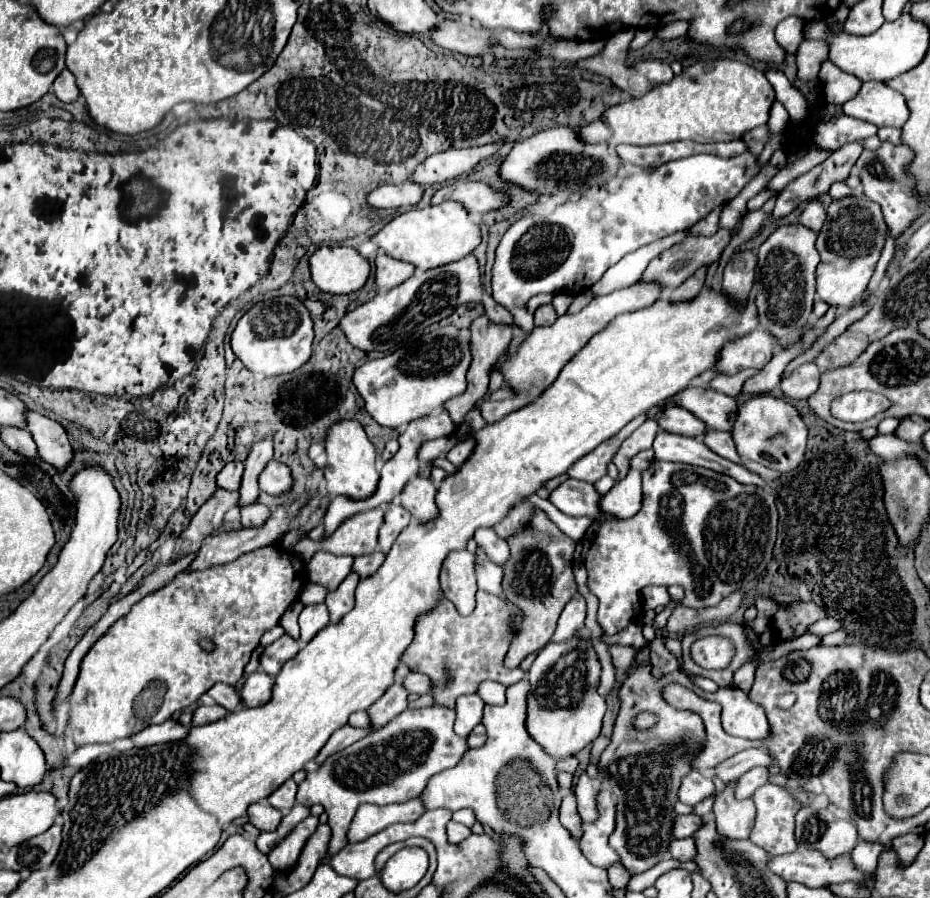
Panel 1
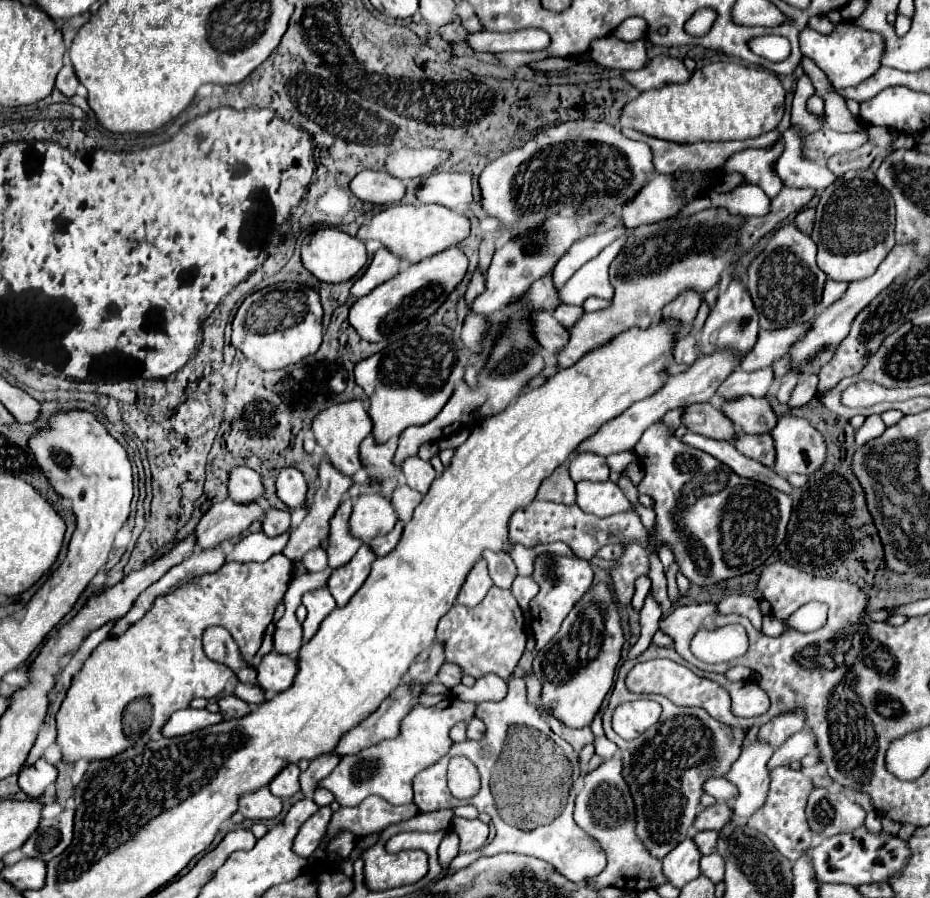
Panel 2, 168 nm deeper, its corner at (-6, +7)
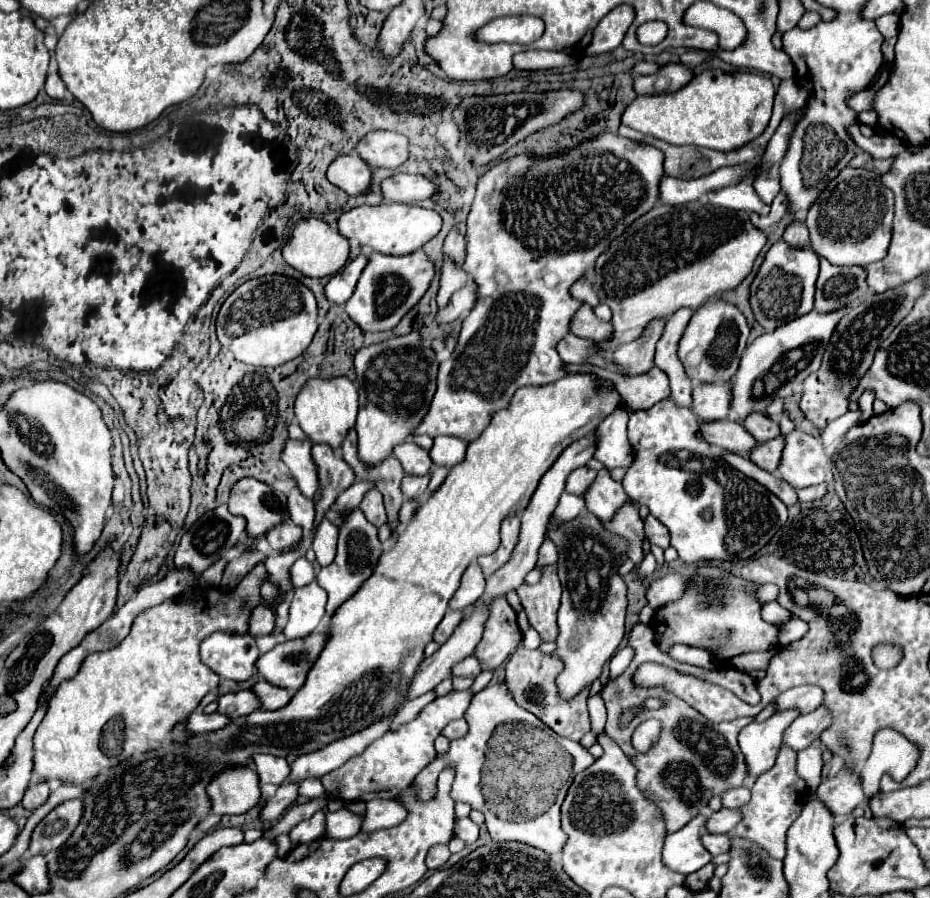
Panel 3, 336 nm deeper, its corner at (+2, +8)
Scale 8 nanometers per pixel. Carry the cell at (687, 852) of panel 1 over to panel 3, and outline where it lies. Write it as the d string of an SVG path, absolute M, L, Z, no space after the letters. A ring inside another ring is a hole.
M705 834L701 838L705 850L709 850L711 856L717 856L721 852L727 852L729 850L729 838L727 834Z

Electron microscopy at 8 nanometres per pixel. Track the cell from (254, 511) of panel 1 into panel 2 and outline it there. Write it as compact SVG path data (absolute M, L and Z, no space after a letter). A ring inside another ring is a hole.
M275 507L267 509L265 513L265 523L263 523L263 533L269 537L277 537L281 533L289 533L291 531L291 521L289 521L289 513L287 511L279 511Z

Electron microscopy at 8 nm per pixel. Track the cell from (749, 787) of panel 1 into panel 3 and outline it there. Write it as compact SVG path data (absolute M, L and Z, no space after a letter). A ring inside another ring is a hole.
M819 706L817 710L795 718L795 722L783 734L783 744L799 752L811 746L829 724L831 724L831 714L827 712L825 706Z

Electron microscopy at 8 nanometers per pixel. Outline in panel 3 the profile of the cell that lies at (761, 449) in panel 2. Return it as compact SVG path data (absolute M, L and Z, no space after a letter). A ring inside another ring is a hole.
M773 438L771 442L757 444L755 450L751 450L749 458L755 462L759 468L767 472L775 472L781 460L781 450L783 450L783 438Z

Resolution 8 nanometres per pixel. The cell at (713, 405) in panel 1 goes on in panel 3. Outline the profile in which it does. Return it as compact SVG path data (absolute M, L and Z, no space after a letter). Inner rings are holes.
M749 414L745 420L743 420L743 426L745 430L757 438L757 442L767 442L771 438L777 438L781 432L779 432L779 424L775 424L767 414Z

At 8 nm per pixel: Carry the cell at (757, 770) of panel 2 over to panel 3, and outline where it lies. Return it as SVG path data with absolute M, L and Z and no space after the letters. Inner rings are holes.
M797 710L775 712L769 720L757 724L751 722L739 732L739 748L747 762L747 780L749 784L763 772L767 772L779 750L781 750L781 736L787 726L799 716Z

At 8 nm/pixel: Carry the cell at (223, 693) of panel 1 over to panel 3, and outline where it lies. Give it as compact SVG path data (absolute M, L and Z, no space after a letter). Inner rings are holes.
M259 680L251 690L253 690L255 696L261 700L261 708L265 708L265 710L283 708L283 706L289 702L289 698L291 698L291 694L289 694L287 690L277 688L277 686L271 686L271 684L265 682L265 680Z

